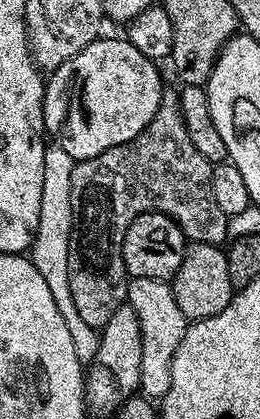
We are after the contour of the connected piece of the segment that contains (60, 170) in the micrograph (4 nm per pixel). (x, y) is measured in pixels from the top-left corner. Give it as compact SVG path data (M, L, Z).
M46 145L43 156L43 204L39 204L39 228L33 237L31 257L35 268L47 280L47 288L51 288L51 296L55 296L55 304L59 304L59 312L63 320L67 320L67 332L71 332L71 340L75 340L75 356L83 364L92 362L99 348L98 327L86 324L75 309L75 300L71 300L71 288L67 284L67 252L73 231L73 213L71 212L71 172L73 158L63 152L63 148Z

